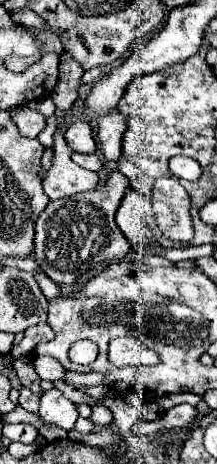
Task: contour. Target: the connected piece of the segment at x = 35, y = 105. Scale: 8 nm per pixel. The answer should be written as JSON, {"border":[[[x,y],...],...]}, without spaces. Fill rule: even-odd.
{"border":[[[47,96],[47,98],[43,98],[41,102],[39,102],[39,100],[35,100],[35,102],[31,102],[29,106],[31,106],[33,110],[39,110],[41,114],[45,114],[47,118],[55,112],[55,104],[53,104],[53,100],[51,100],[49,96]]]}

